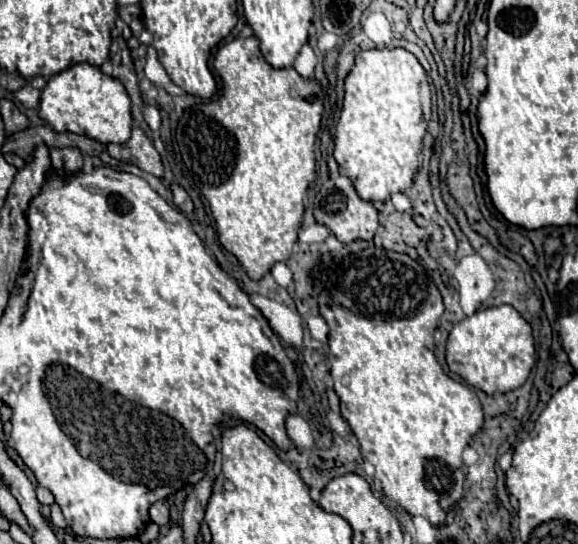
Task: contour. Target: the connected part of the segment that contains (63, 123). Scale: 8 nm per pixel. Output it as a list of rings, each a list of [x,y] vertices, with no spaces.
[[[88,63],[72,65],[48,79],[48,85],[40,95],[40,117],[48,121],[56,131],[86,135],[104,145],[128,141],[132,131],[130,97],[124,85],[116,77],[104,75],[100,67]]]

